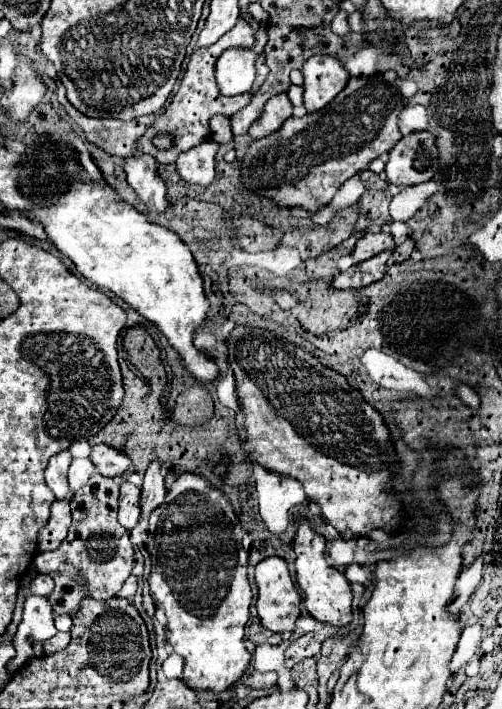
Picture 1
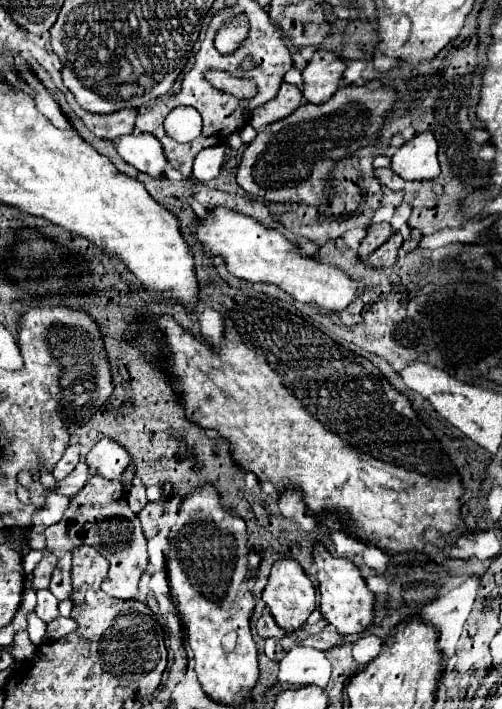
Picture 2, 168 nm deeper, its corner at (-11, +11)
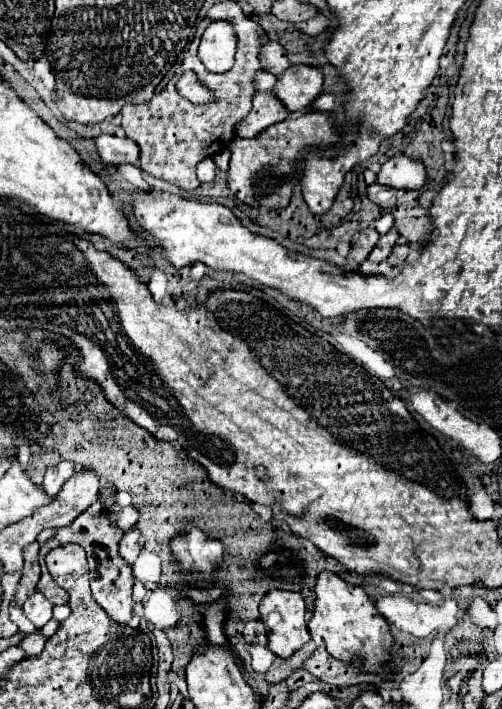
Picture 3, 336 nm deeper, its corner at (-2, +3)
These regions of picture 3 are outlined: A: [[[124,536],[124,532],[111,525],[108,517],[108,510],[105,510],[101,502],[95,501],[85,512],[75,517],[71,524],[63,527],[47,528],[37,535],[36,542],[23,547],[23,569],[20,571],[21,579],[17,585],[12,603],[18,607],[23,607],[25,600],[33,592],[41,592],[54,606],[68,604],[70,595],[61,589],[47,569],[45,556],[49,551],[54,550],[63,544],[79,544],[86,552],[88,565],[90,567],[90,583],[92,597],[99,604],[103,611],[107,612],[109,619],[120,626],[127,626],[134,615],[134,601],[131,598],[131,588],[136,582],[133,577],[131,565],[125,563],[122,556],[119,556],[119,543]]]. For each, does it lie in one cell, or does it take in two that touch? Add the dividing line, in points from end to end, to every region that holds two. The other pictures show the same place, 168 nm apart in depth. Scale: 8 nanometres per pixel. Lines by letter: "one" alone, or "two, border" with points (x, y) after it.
A: two, border (36, 540), (39, 546), (37, 561), (40, 570), (36, 584), (37, 590)

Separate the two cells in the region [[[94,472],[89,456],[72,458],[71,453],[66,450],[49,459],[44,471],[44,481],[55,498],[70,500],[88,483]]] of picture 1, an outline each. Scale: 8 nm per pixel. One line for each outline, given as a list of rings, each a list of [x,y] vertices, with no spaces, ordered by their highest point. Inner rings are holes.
[[[68,450],[59,452],[49,459],[49,464],[44,471],[44,481],[52,491],[55,498],[70,500],[69,482],[67,482],[67,472],[71,463],[72,455]]]
[[[89,456],[72,458],[67,472],[67,482],[69,482],[71,497],[76,495],[77,491],[80,491],[88,483],[94,472],[93,462],[90,462]]]

